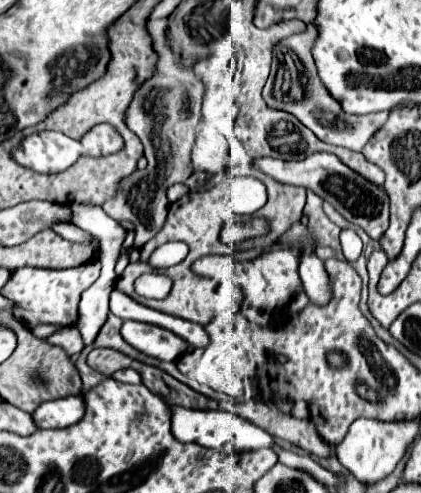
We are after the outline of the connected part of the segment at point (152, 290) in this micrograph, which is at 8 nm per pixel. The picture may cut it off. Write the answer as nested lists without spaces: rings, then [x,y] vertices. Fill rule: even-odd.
[[[149,272],[135,280],[135,290],[137,290],[137,294],[141,294],[145,298],[161,300],[171,290],[171,278],[163,276],[161,272]]]

